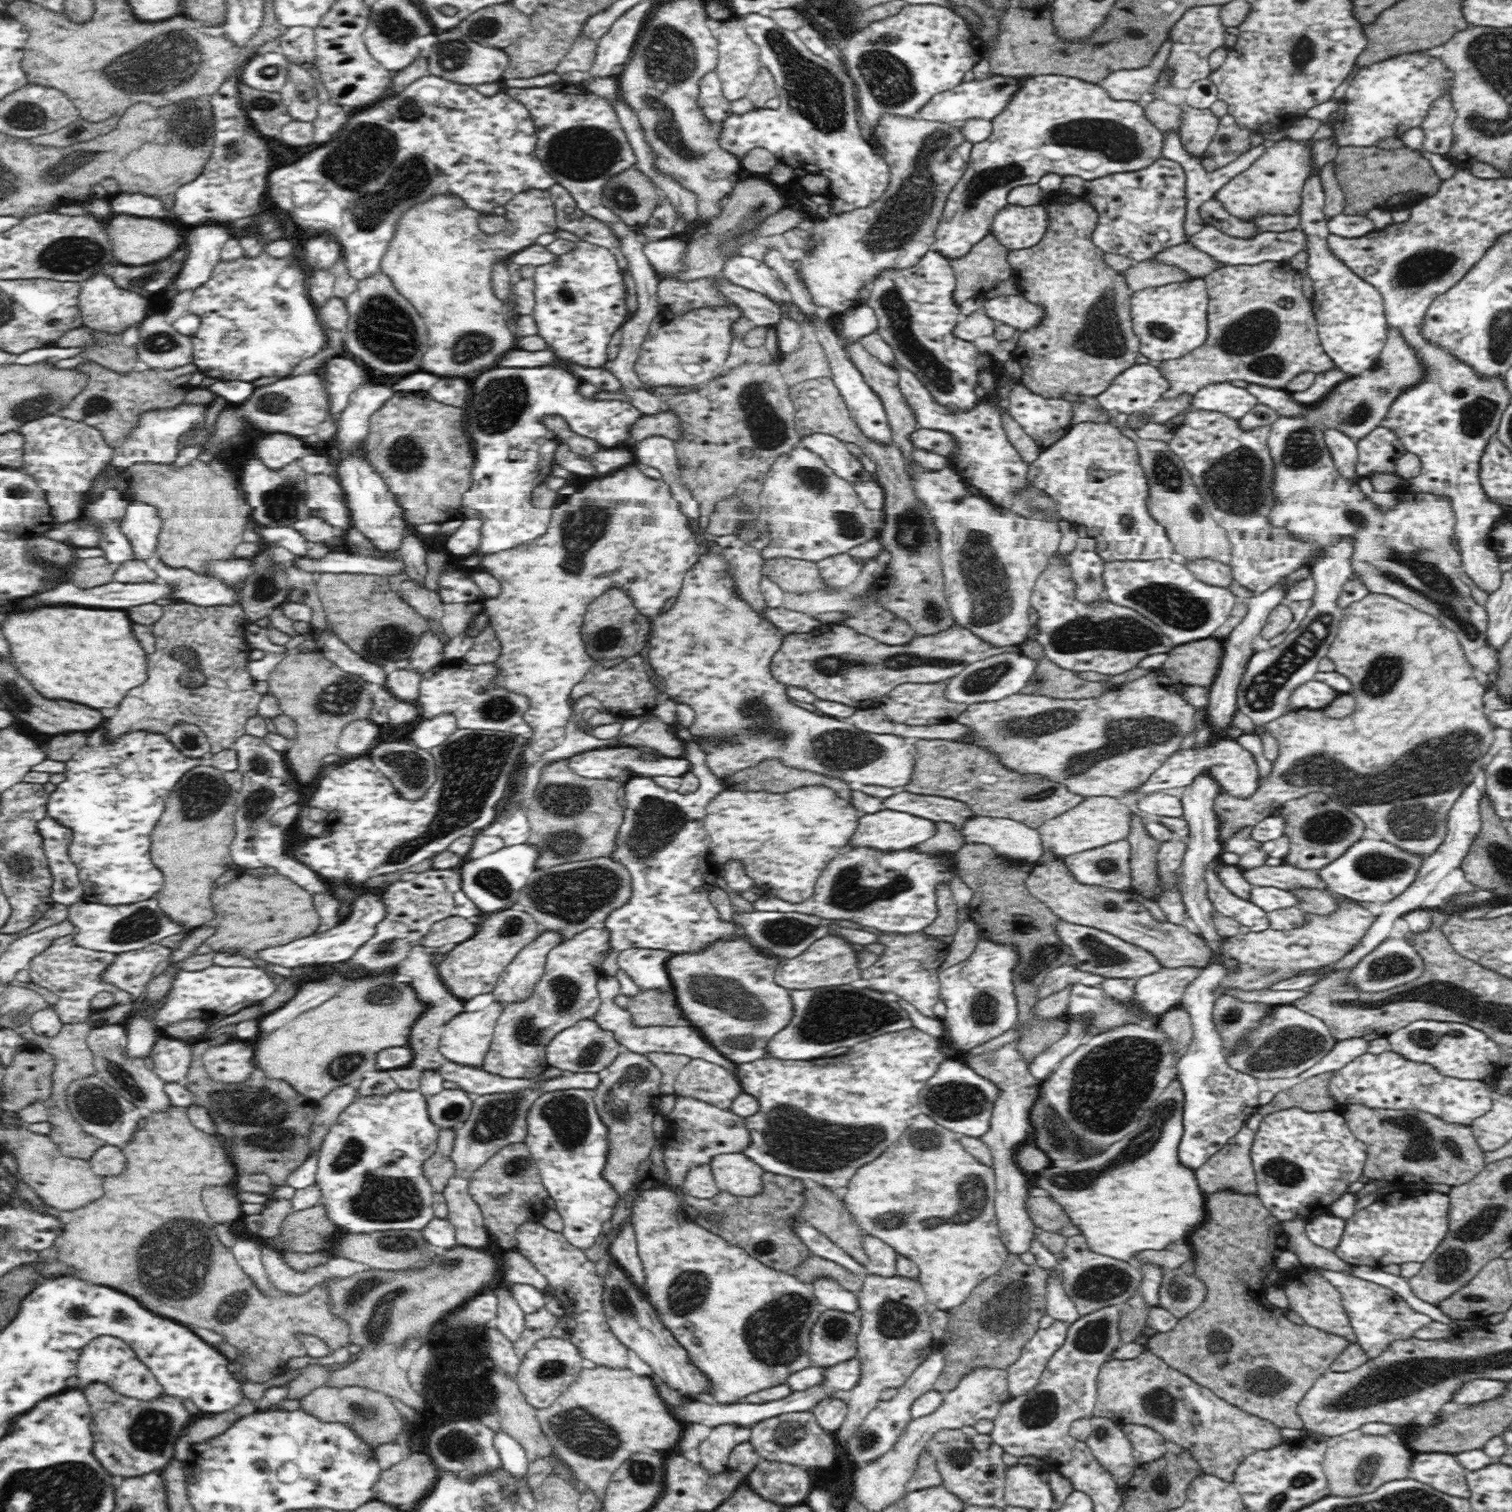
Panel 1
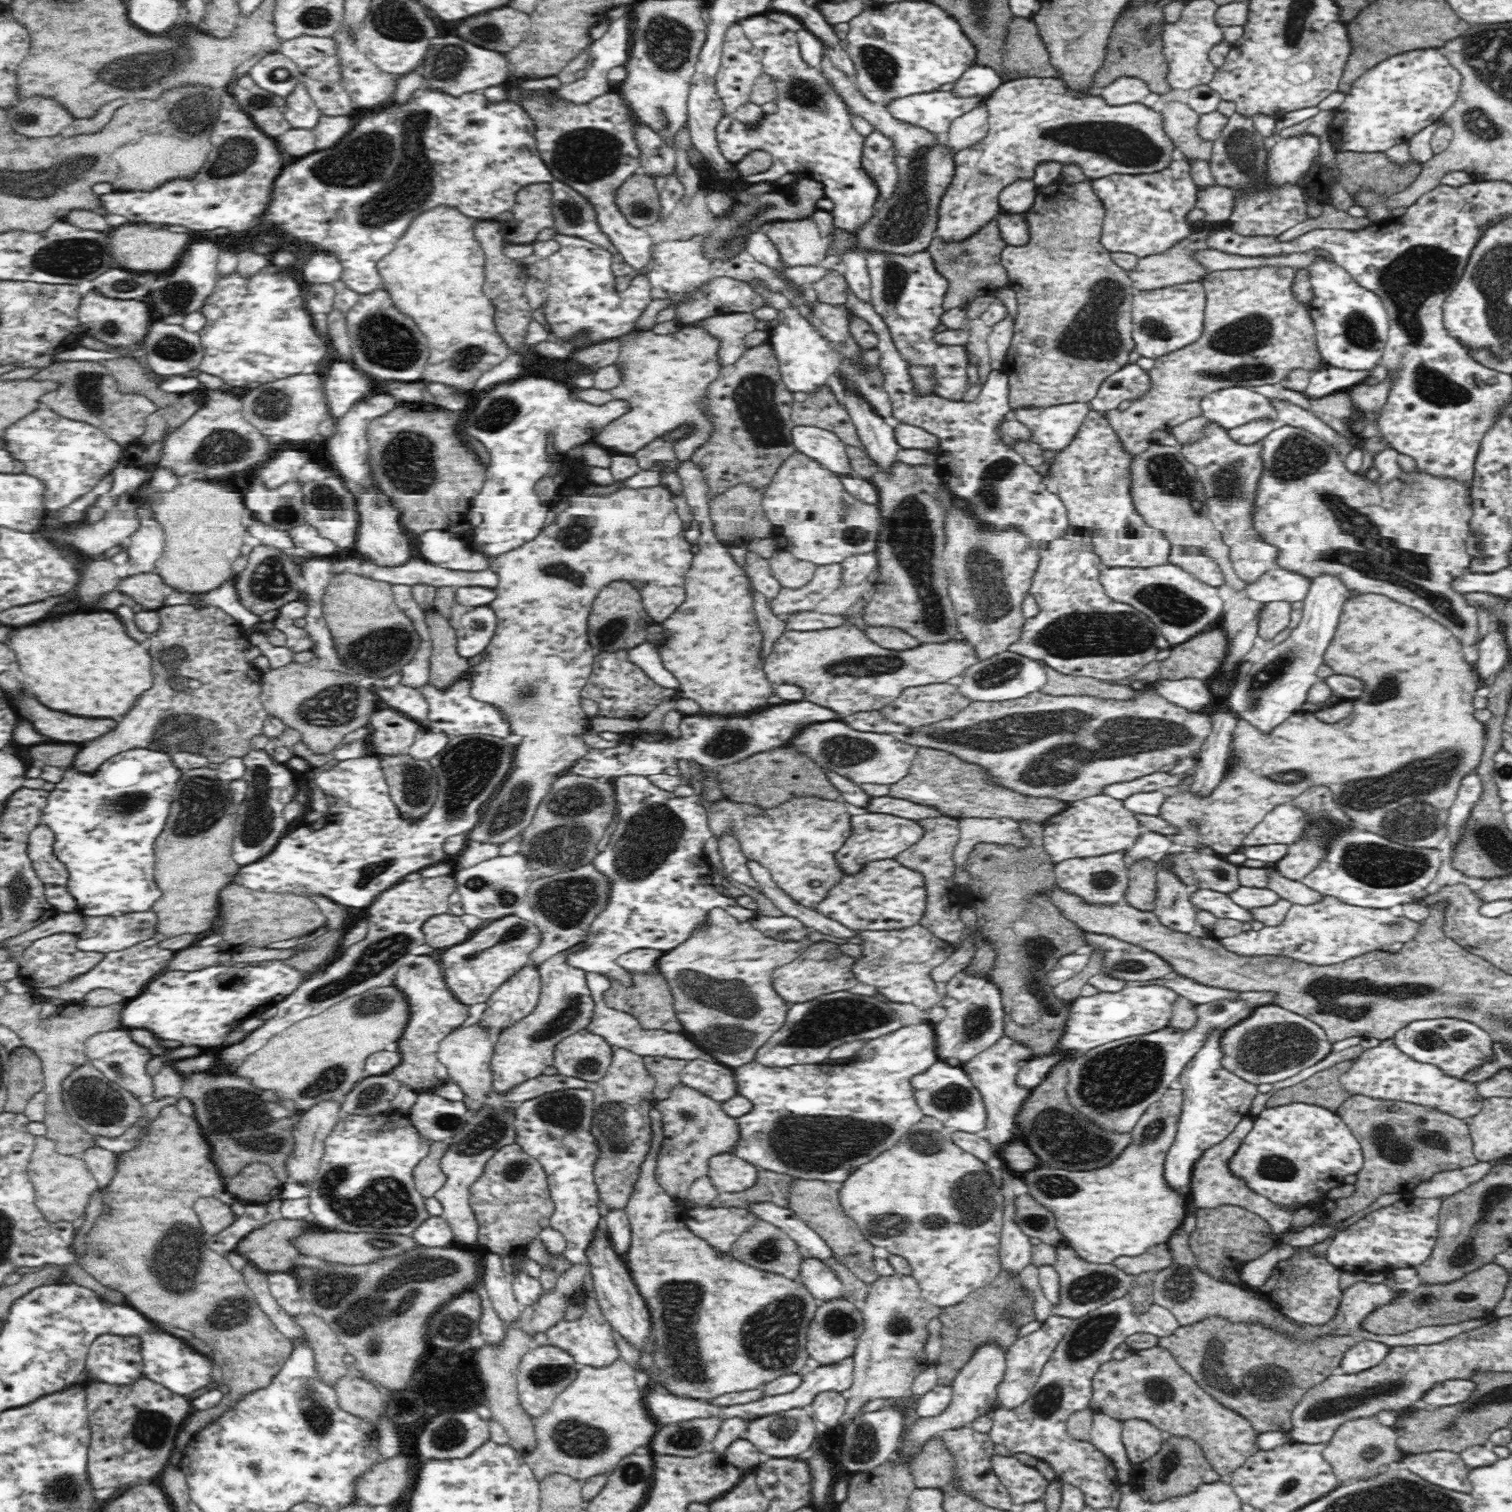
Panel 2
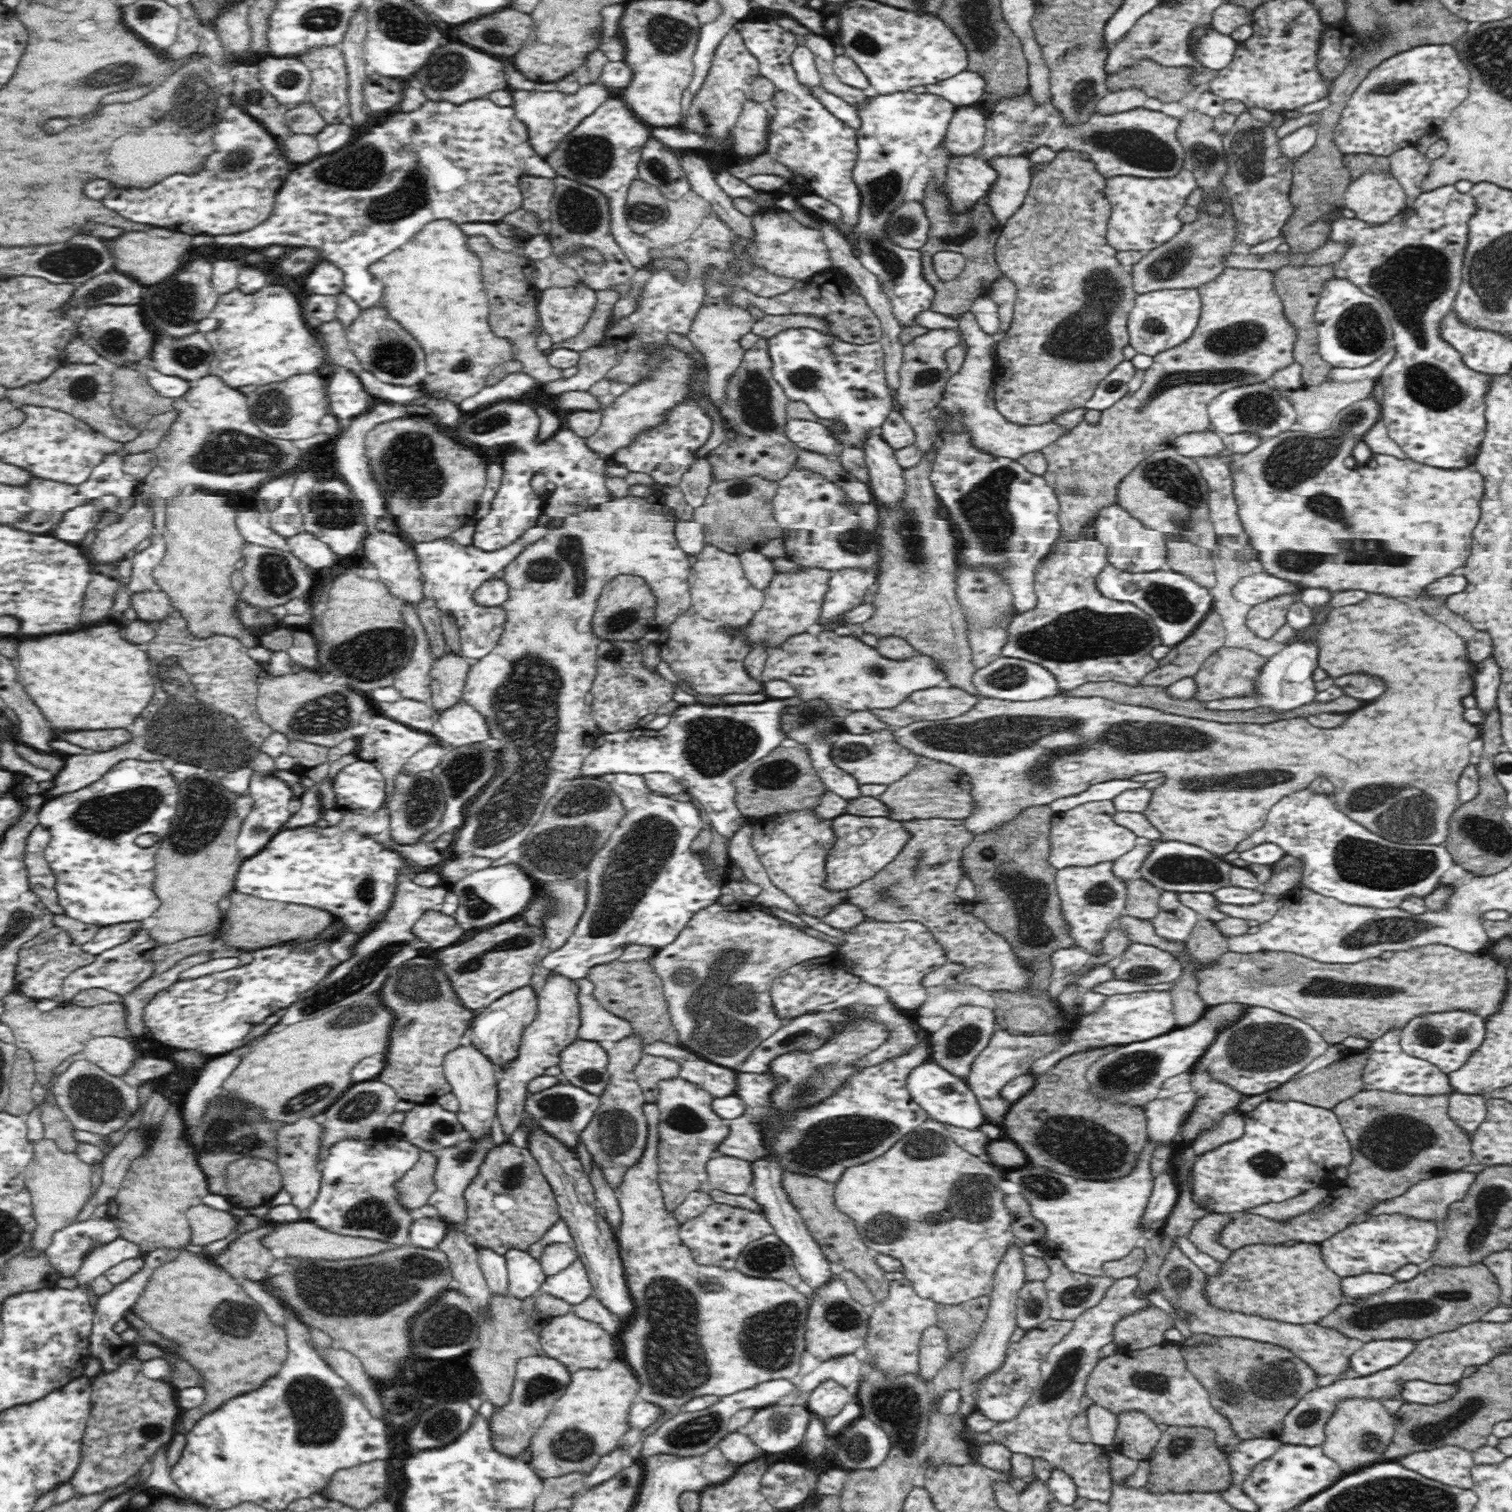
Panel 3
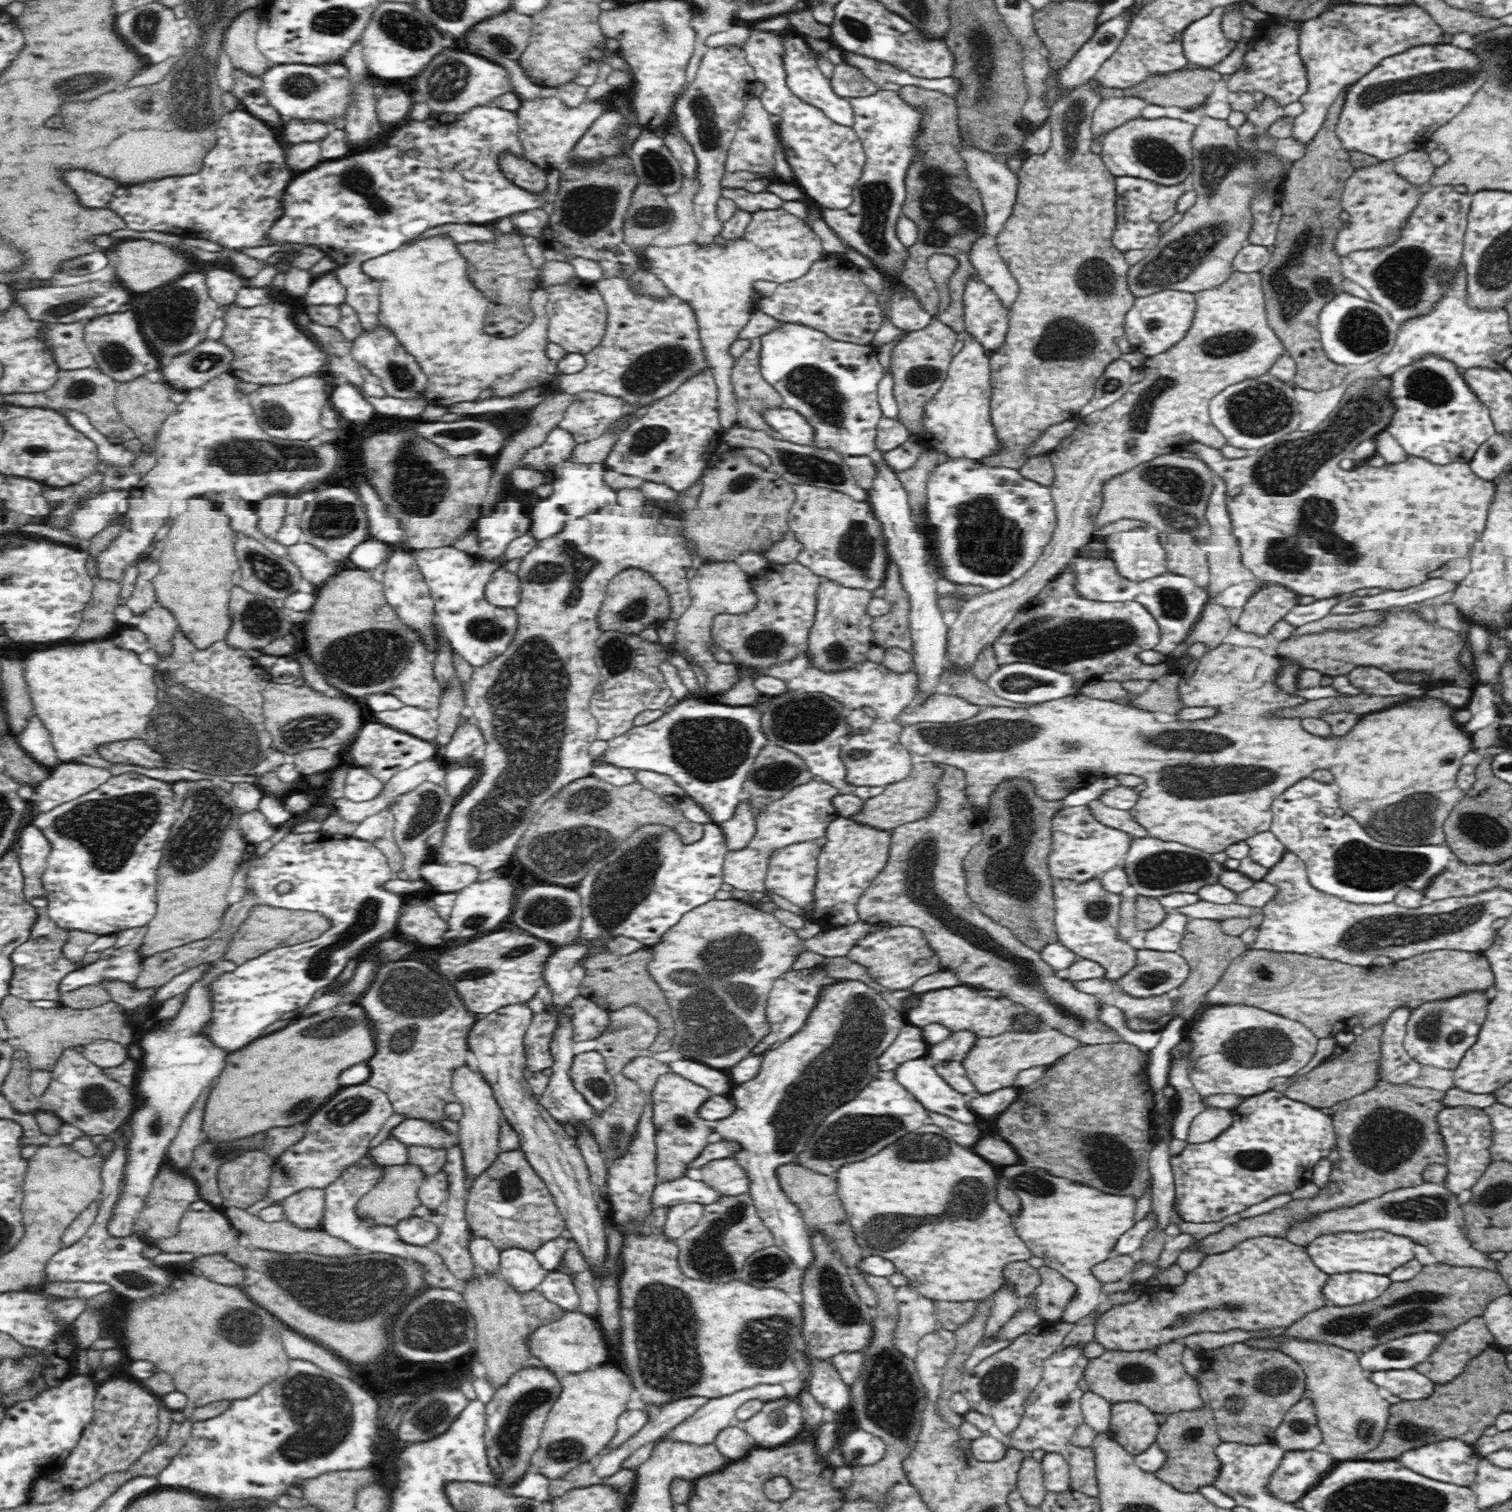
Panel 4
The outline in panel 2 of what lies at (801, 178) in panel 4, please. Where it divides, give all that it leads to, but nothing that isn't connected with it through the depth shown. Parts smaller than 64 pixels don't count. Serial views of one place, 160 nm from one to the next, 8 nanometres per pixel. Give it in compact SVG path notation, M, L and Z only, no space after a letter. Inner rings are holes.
M752 16L742 22L745 35L748 40L763 52L763 72L770 74L777 88L775 103L778 110L773 114L765 114L761 121L754 126L742 124L739 120L730 117L728 114L720 119L716 134L719 150L724 158L732 164L742 161L750 152L763 150L772 154L774 164L767 172L754 176L745 177L752 185L756 182L776 182L788 172L800 172L806 174L806 178L818 180L824 184L826 200L833 203L831 215L834 226L846 230L848 233L857 232L868 220L872 218L875 209L878 207L879 190L874 180L867 176L862 167L862 152L865 137L853 128L849 106L843 98L834 90L831 82L823 75L820 66L811 68L800 56L796 34L790 30L784 30L782 24L772 22L764 16ZM855 247L840 256L841 262L846 266L844 277L850 290L864 302L870 301L871 282L867 270L866 255Z

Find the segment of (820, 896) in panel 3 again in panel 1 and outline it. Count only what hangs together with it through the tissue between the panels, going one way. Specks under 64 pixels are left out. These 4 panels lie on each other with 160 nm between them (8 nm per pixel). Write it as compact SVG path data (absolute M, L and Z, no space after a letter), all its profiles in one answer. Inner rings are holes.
M820 784L786 793L726 788L708 802L705 829L710 837L710 853L717 865L740 861L745 873L754 879L755 886L761 887L767 895L789 903L800 903L813 897L818 876L838 855L840 848L848 846L863 814L850 800L840 798L831 788Z

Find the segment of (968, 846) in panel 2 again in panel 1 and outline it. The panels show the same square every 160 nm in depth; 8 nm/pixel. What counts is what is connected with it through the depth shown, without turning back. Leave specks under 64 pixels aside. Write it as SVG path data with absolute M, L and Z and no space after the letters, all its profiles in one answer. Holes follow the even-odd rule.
M974 816L962 825L960 831L968 845L988 845L1006 857L1033 863L1042 854L1038 830L1011 818L990 821Z

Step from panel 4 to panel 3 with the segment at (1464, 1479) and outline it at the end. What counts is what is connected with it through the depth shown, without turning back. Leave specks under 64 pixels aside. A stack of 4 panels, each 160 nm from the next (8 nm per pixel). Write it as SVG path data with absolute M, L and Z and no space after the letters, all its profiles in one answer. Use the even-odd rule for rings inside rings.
M1446 1445L1418 1451L1398 1460L1408 1470L1448 1486L1471 1489L1473 1454L1459 1446Z

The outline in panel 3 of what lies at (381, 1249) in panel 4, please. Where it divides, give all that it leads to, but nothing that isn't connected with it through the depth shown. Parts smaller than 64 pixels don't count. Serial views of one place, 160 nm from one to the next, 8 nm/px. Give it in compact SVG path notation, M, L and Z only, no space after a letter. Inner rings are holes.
M386 1129L378 1130L368 1138L344 1138L330 1147L327 1158L321 1164L318 1196L305 1211L304 1220L335 1234L381 1240L397 1246L404 1244L410 1236L410 1226L419 1214L401 1205L395 1184L418 1163L422 1150L404 1140L400 1133Z

